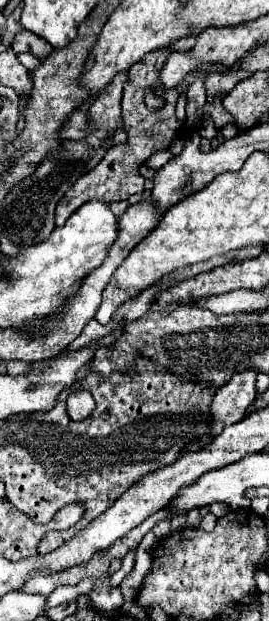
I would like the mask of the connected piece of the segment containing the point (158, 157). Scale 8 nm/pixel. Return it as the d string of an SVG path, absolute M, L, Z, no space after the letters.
M163 150L163 152L155 152L149 160L147 160L147 166L149 168L155 168L155 170L159 170L159 168L163 168L169 160L173 158L173 154L169 152L169 150Z

